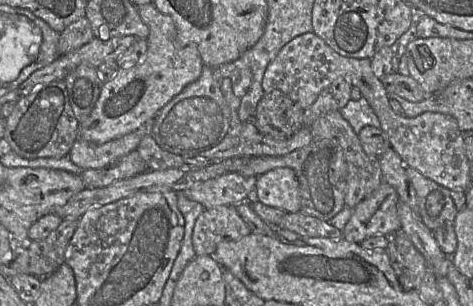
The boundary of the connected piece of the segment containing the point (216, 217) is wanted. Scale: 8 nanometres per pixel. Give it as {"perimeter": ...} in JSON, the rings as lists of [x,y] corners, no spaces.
{"perimeter":[[[221,205],[204,209],[192,233],[196,256],[213,256],[222,241],[238,240],[252,231],[232,206]]]}

